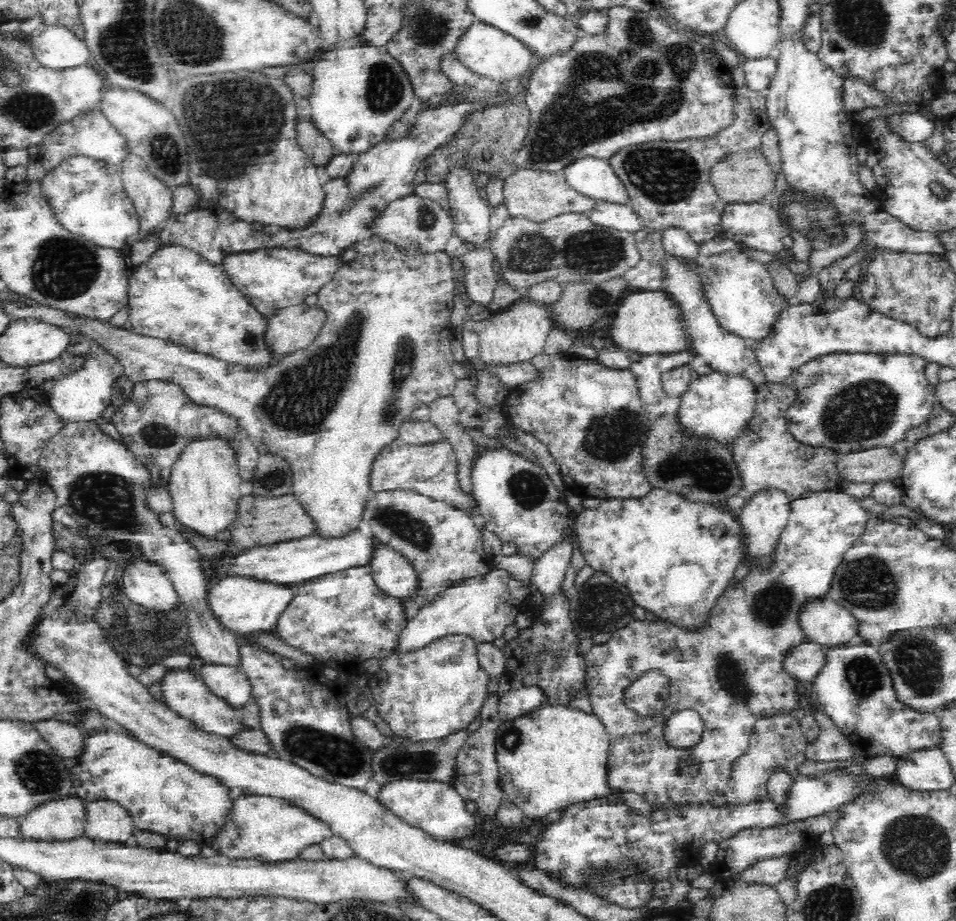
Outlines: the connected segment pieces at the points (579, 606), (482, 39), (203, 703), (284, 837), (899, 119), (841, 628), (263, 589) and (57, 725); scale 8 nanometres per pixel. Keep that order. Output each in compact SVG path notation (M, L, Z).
M595 571L584 584L577 588L568 601L568 616L572 625L572 632L580 640L591 638L599 632L611 633L619 628L624 628L628 621L634 618L636 604L630 589L602 571Z
M478 20L462 36L455 53L467 67L496 81L518 80L524 72L528 71L532 64L532 58L534 58L534 51L526 45L526 42L493 24Z
M168 670L163 676L163 702L178 715L194 723L196 728L220 735L234 738L240 732L248 729L243 716L243 708L228 703L226 698L212 693L212 690L199 677L199 674L188 670Z
M242 793L231 799L222 826L207 840L208 853L225 856L230 860L282 863L298 860L304 848L321 844L332 834L331 828L325 823L282 799Z
M916 109L890 116L890 125L892 132L900 135L905 141L924 142L936 134L935 120L926 118Z
M830 597L809 603L801 614L808 640L829 648L846 647L860 636L860 620L850 609Z
M254 575L222 576L210 590L210 603L214 613L220 616L226 627L242 634L268 632L293 598L294 588L291 584L264 580Z
M47 717L46 720L34 720L31 724L64 760L70 762L82 752L82 739L86 732L81 726L55 720L53 717Z

